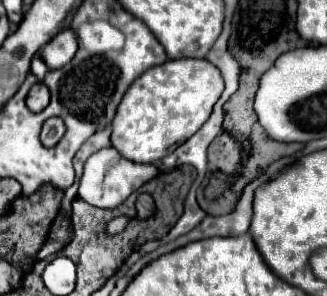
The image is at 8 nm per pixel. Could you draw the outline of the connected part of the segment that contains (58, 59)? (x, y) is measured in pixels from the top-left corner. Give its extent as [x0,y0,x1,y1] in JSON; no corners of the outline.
[42,30,78,70]

